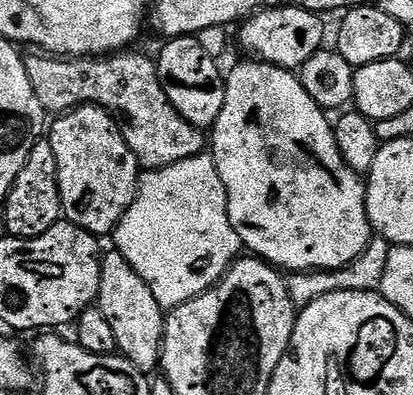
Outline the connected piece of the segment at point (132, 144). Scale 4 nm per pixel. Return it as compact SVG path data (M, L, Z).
M121 51L103 57L57 57L55 55L36 55L40 57L24 57L26 75L30 75L30 87L34 87L34 95L38 95L38 103L42 103L45 114L63 115L81 105L99 105L116 118L120 130L124 132L126 143L138 159L141 170L165 169L174 163L182 163L182 159L201 156L206 149L206 133L196 129L178 111L174 111L174 103L166 99L166 91L160 82L155 60L144 53Z

